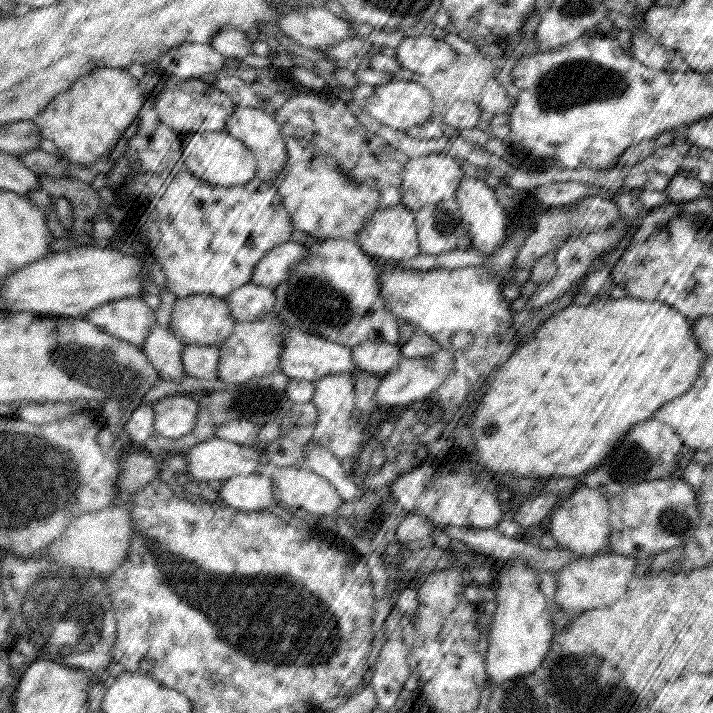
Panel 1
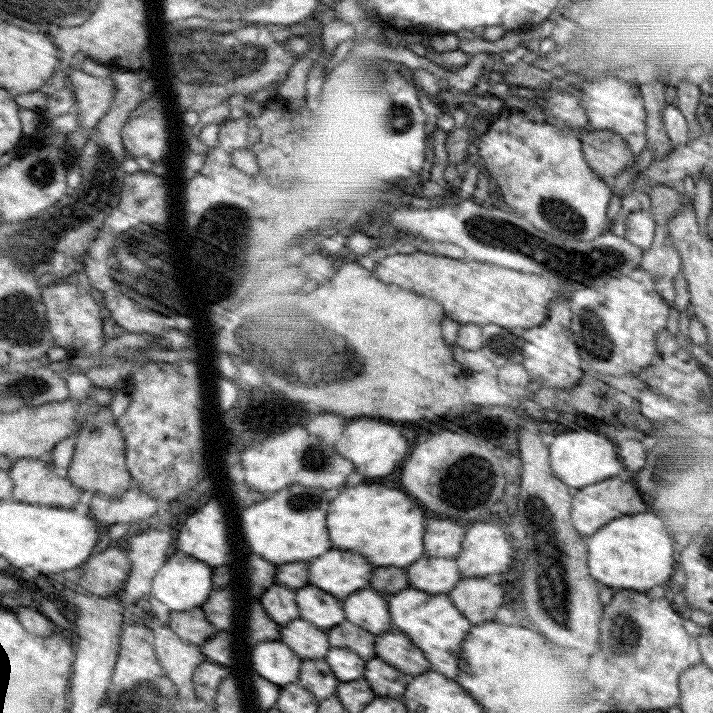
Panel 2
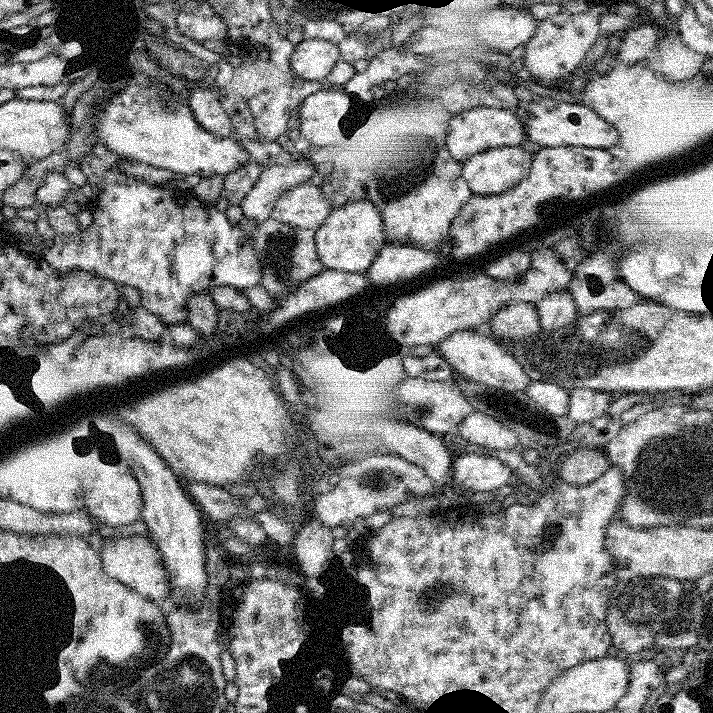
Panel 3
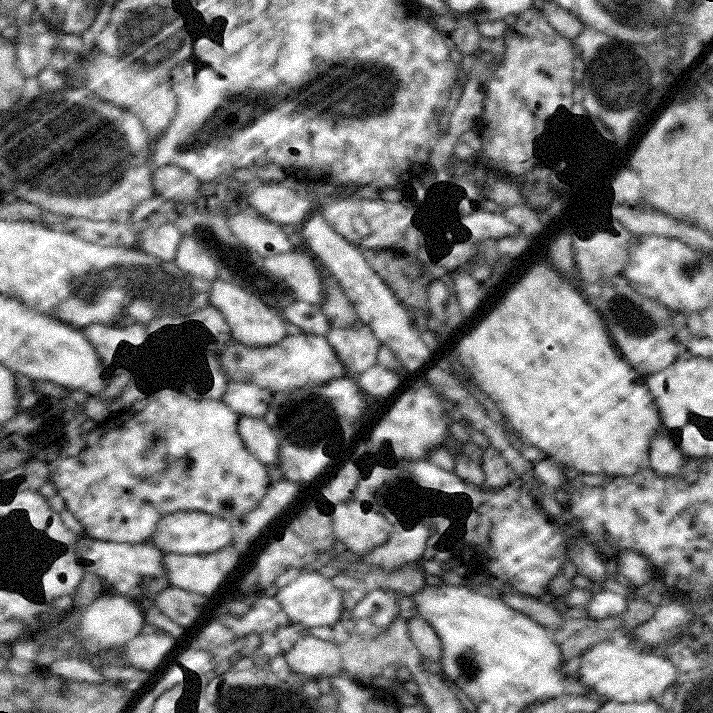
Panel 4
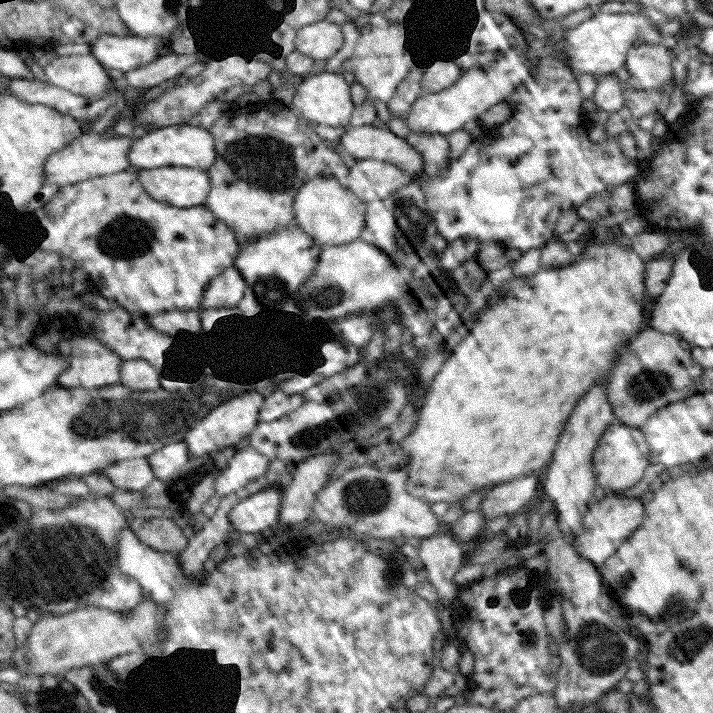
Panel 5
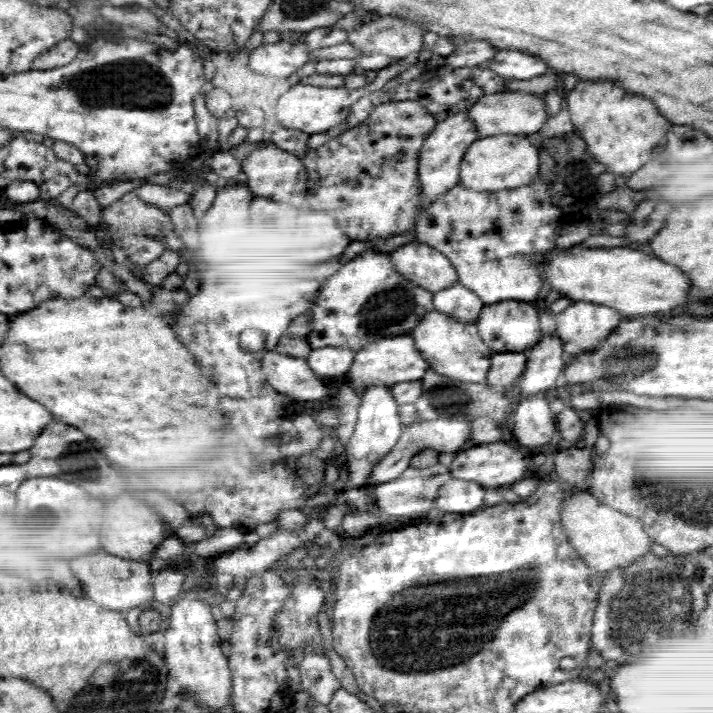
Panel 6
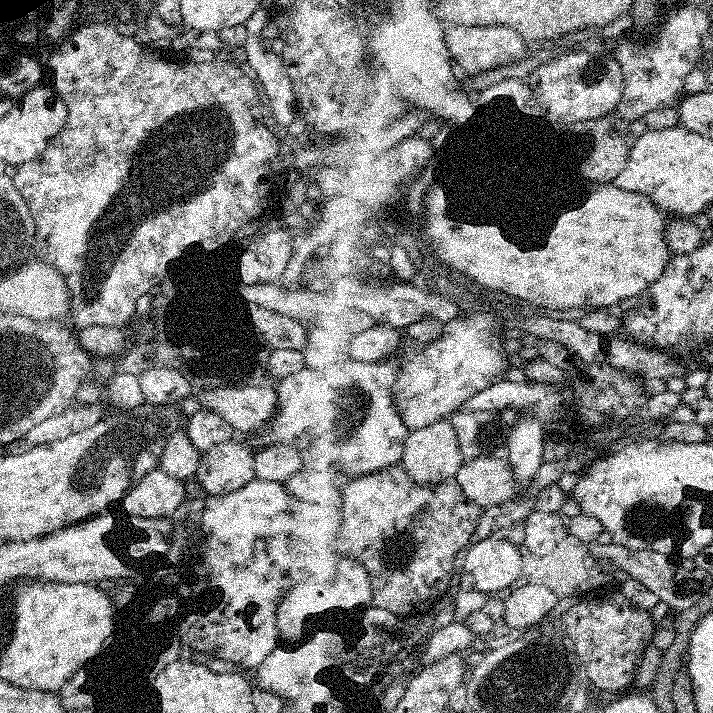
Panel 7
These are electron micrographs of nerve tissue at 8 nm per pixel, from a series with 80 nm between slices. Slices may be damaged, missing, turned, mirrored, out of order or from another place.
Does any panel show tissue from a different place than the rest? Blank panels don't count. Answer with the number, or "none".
2

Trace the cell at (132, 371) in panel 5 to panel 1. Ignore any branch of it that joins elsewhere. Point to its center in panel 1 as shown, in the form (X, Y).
(164, 351)

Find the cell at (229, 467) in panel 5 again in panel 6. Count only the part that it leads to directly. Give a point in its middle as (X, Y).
(498, 464)

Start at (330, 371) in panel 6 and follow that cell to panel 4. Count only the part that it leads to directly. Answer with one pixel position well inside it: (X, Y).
(375, 381)

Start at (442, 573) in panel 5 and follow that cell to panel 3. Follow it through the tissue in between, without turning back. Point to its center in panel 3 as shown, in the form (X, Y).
(314, 543)

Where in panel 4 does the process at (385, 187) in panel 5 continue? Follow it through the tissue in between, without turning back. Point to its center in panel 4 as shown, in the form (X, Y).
(357, 527)

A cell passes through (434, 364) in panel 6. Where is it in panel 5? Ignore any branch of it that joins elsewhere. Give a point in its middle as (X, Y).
(229, 421)

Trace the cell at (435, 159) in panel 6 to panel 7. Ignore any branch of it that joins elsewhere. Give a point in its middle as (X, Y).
(350, 595)

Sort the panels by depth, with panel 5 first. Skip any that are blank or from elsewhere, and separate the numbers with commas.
5, 3, 4, 7, 1, 6

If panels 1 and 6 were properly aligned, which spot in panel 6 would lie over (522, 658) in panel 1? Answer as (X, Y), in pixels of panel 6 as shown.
(190, 658)

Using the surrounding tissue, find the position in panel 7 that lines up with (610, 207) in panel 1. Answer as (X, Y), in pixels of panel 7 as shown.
(650, 389)

